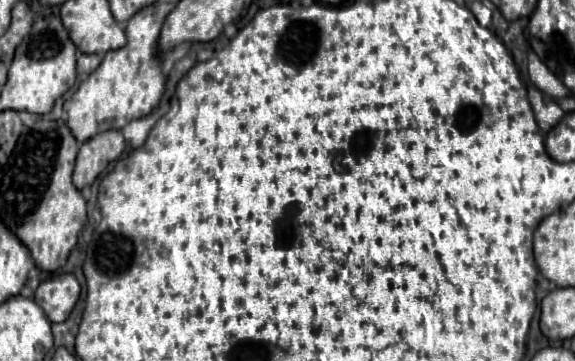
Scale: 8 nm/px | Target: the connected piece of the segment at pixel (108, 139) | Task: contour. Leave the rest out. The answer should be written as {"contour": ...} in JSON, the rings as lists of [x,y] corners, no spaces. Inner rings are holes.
{"contour":[[[108,130],[84,142],[76,158],[74,186],[78,190],[92,186],[94,180],[106,170],[106,166],[122,156],[124,146],[126,144],[120,130]]]}

